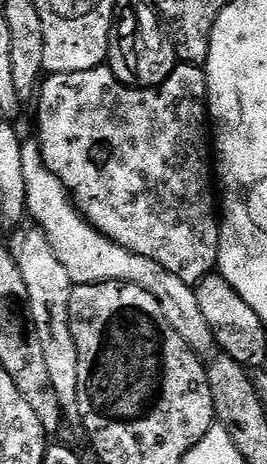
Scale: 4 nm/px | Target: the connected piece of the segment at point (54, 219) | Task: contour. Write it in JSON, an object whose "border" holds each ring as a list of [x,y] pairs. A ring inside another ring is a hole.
{"border":[[[25,140],[22,144],[22,175],[26,178],[27,216],[33,217],[36,220],[33,221],[35,228],[41,229],[46,235],[46,239],[50,239],[50,247],[54,247],[54,255],[58,255],[58,263],[62,263],[62,267],[66,267],[73,285],[101,285],[107,281],[124,281],[127,285],[142,287],[146,291],[150,291],[150,295],[154,295],[154,299],[158,299],[158,303],[162,307],[162,315],[166,315],[170,327],[174,327],[174,331],[178,331],[178,335],[182,335],[182,339],[186,339],[186,343],[191,349],[203,351],[203,349],[213,348],[210,323],[206,323],[206,318],[202,316],[202,307],[198,307],[195,288],[182,283],[182,279],[178,279],[178,275],[166,271],[166,267],[162,267],[162,263],[154,263],[154,259],[146,259],[142,255],[131,253],[126,247],[114,243],[109,237],[99,233],[76,208],[62,179],[58,179],[58,175],[54,175],[54,171],[50,171],[46,167],[39,140]]]}

